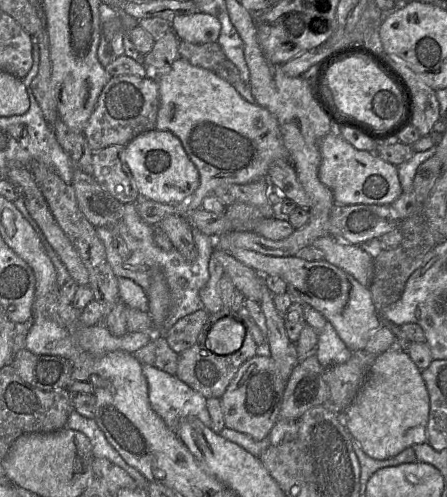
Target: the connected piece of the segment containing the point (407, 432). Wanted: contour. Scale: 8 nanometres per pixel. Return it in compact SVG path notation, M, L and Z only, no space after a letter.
M397 344L377 355L345 413L345 427L364 452L377 460L427 442L430 397L422 371Z

